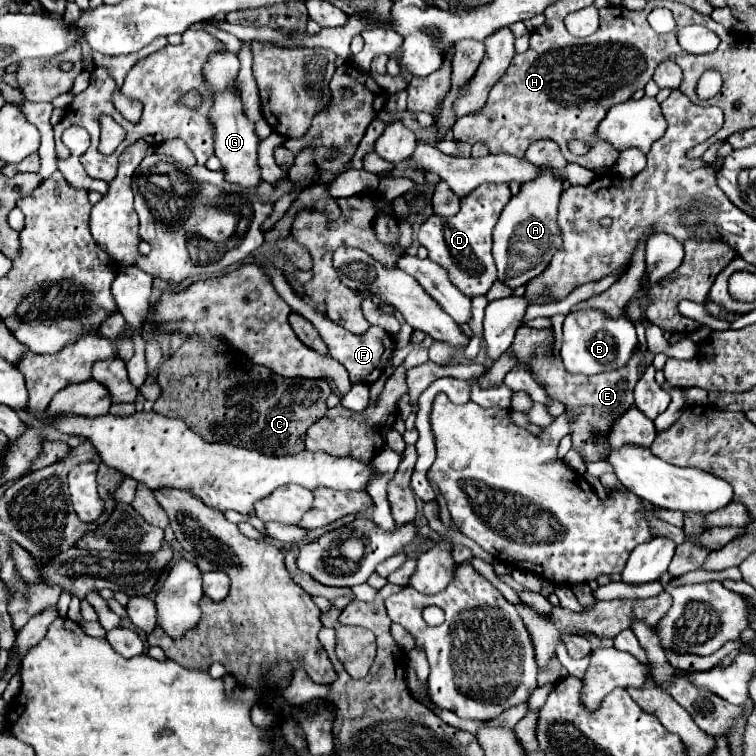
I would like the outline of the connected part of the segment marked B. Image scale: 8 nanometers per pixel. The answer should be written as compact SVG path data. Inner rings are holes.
M584 308L578 312L570 312L564 320L564 338L560 356L568 372L572 374L600 374L608 370L616 370L626 366L628 358L634 354L638 344L634 324L626 316L610 318L602 310Z

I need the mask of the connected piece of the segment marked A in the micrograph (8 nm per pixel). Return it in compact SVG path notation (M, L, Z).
M542 168L538 180L522 184L520 194L512 196L494 228L492 256L498 268L498 280L510 288L524 286L536 278L560 248L560 232L556 226L556 208L562 196L562 182L552 178L552 168Z

